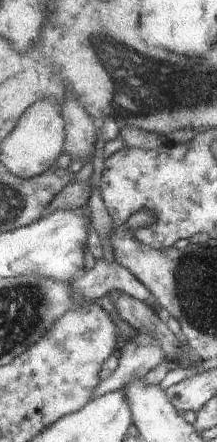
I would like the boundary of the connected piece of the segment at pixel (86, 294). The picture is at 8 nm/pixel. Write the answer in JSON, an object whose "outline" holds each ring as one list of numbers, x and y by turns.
{"outline":[[103,258,98,259,94,268,88,269,82,277,73,279,72,287,74,293,86,301,99,301,102,296,118,291,149,305,154,302,152,293,136,275,120,263,108,263]]}

